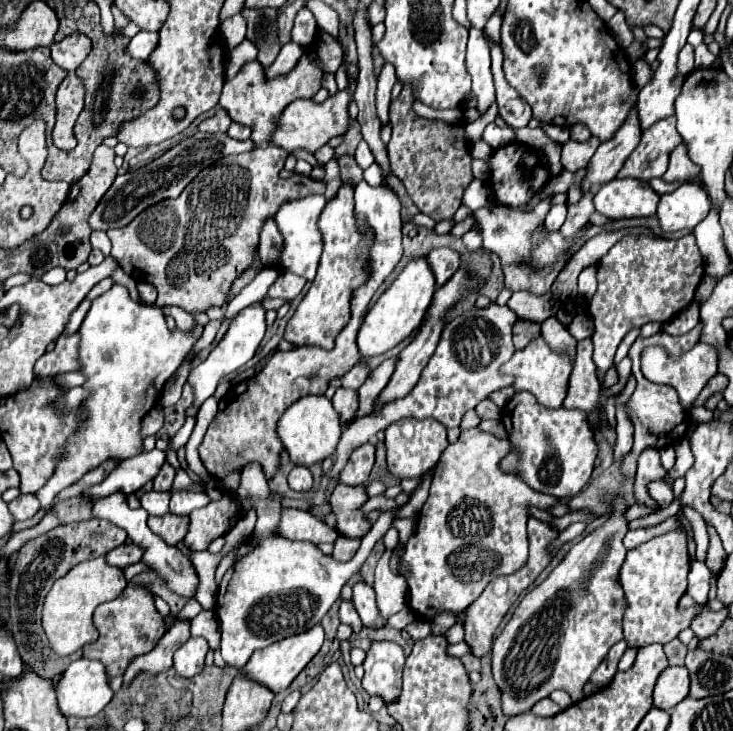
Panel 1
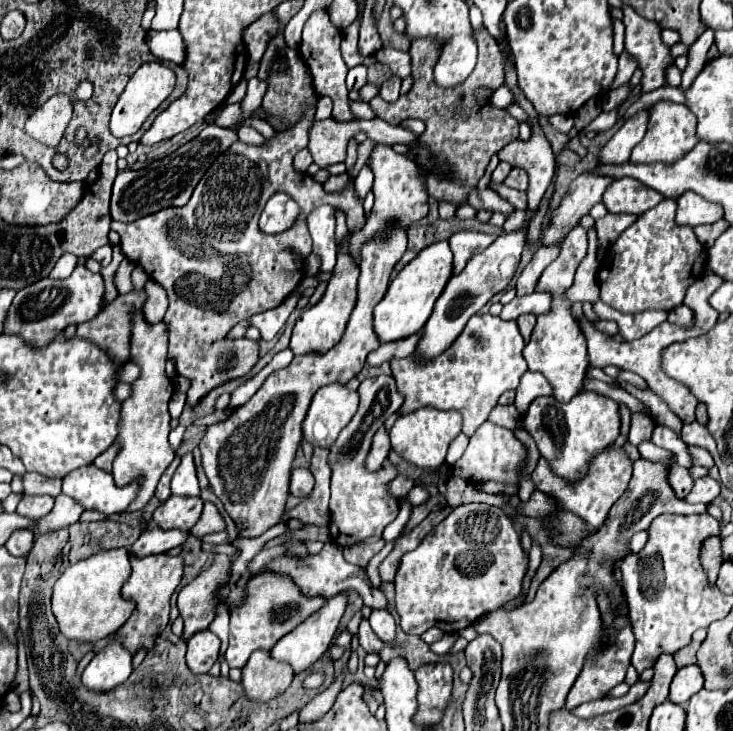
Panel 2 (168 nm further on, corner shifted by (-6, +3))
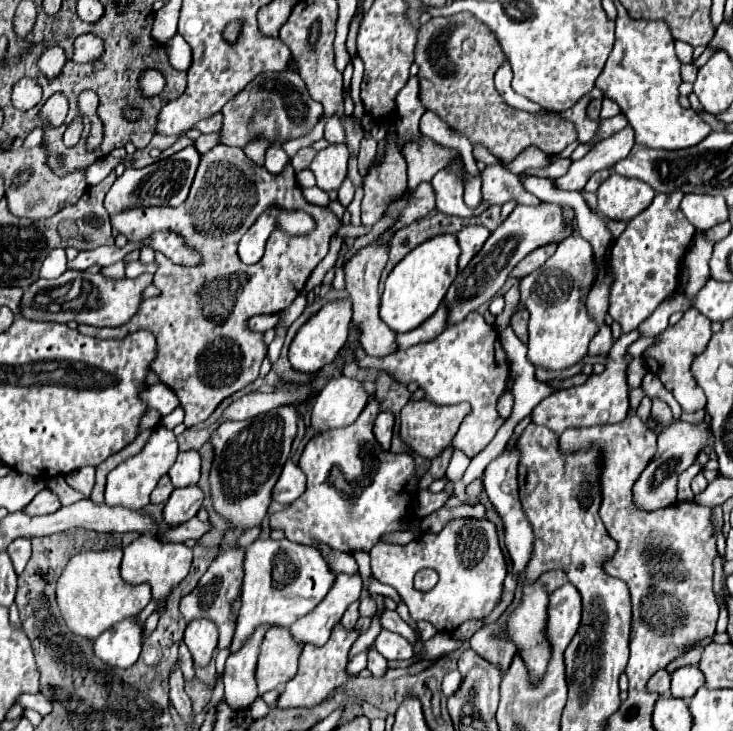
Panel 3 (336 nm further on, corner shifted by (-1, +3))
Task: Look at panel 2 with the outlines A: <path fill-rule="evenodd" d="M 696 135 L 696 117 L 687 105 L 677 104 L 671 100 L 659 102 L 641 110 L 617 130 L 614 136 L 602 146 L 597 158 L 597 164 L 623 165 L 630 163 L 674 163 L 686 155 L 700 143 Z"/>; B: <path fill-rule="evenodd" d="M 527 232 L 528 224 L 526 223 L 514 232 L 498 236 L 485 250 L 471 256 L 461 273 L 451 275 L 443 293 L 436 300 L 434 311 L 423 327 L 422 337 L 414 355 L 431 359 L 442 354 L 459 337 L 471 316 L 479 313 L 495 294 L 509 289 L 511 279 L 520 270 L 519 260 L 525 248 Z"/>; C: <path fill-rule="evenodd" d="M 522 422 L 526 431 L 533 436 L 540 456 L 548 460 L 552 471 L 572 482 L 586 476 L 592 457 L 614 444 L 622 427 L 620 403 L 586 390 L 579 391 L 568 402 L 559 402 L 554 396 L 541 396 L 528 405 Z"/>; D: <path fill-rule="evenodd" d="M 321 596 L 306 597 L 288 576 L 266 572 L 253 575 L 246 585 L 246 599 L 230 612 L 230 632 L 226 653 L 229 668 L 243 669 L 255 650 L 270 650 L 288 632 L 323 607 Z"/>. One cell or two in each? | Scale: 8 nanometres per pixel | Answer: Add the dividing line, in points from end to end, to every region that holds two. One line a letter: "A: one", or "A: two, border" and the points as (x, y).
A: two, border (647, 110), (646, 131), (644, 136), (631, 150), (630, 161)
B: one
C: one
D: one

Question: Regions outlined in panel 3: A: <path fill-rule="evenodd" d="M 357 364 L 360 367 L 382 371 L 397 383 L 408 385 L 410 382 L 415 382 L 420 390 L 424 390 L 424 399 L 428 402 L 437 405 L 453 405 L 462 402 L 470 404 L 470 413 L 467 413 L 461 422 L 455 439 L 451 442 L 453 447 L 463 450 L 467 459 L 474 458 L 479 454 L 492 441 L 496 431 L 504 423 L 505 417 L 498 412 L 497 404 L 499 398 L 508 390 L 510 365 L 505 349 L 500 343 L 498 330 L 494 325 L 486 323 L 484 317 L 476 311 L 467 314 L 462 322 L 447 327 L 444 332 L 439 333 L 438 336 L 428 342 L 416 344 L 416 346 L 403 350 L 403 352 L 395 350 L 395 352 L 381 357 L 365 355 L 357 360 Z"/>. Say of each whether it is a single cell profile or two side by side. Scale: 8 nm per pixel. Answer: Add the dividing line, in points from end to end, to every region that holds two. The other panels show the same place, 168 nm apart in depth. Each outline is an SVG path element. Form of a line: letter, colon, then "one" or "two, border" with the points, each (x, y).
A: one

